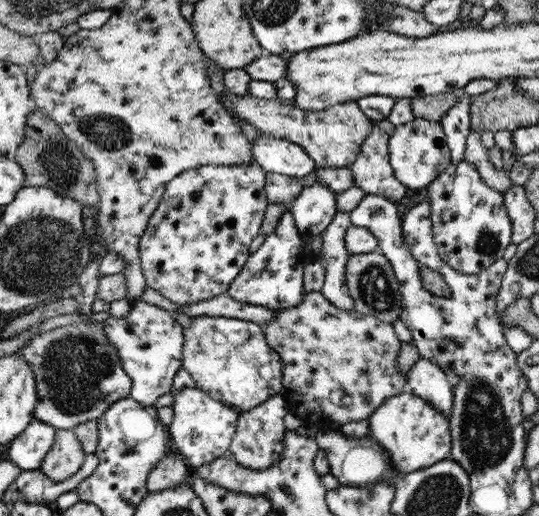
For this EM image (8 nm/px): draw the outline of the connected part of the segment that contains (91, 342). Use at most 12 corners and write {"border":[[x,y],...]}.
{"border":[[98,322],[34,334],[16,354],[36,376],[34,417],[98,419],[132,392]]}

